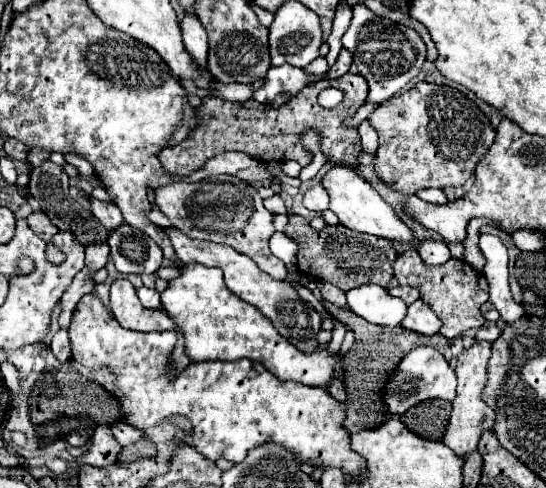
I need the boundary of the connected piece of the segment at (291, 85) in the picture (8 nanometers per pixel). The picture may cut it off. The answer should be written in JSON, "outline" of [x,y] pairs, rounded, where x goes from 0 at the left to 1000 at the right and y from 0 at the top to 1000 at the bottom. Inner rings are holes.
{"outline":[[[531,131],[495,139],[484,180],[465,184],[465,205],[495,213],[516,189],[527,189],[527,193],[542,197],[560,176],[560,160],[564,156],[553,139],[531,135]]]}

